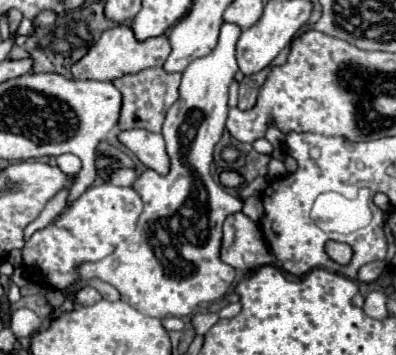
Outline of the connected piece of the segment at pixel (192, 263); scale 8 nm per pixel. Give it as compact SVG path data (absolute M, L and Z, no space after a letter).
M222 24L218 46L204 58L196 58L184 72L180 84L180 98L168 110L162 136L166 140L166 150L172 160L170 174L160 176L152 170L146 170L136 182L134 190L140 194L144 202L144 212L138 218L138 226L134 230L134 238L122 242L110 256L98 262L80 264L80 276L84 280L100 278L112 284L124 302L146 316L166 318L166 316L188 316L200 302L212 302L222 298L230 284L234 282L236 270L224 264L220 256L222 242L222 222L228 214L242 210L242 200L232 196L220 184L214 182L210 174L210 164L214 158L214 146L220 142L226 116L228 116L228 86L238 72L236 64L236 42L240 36L240 28L236 24Z

